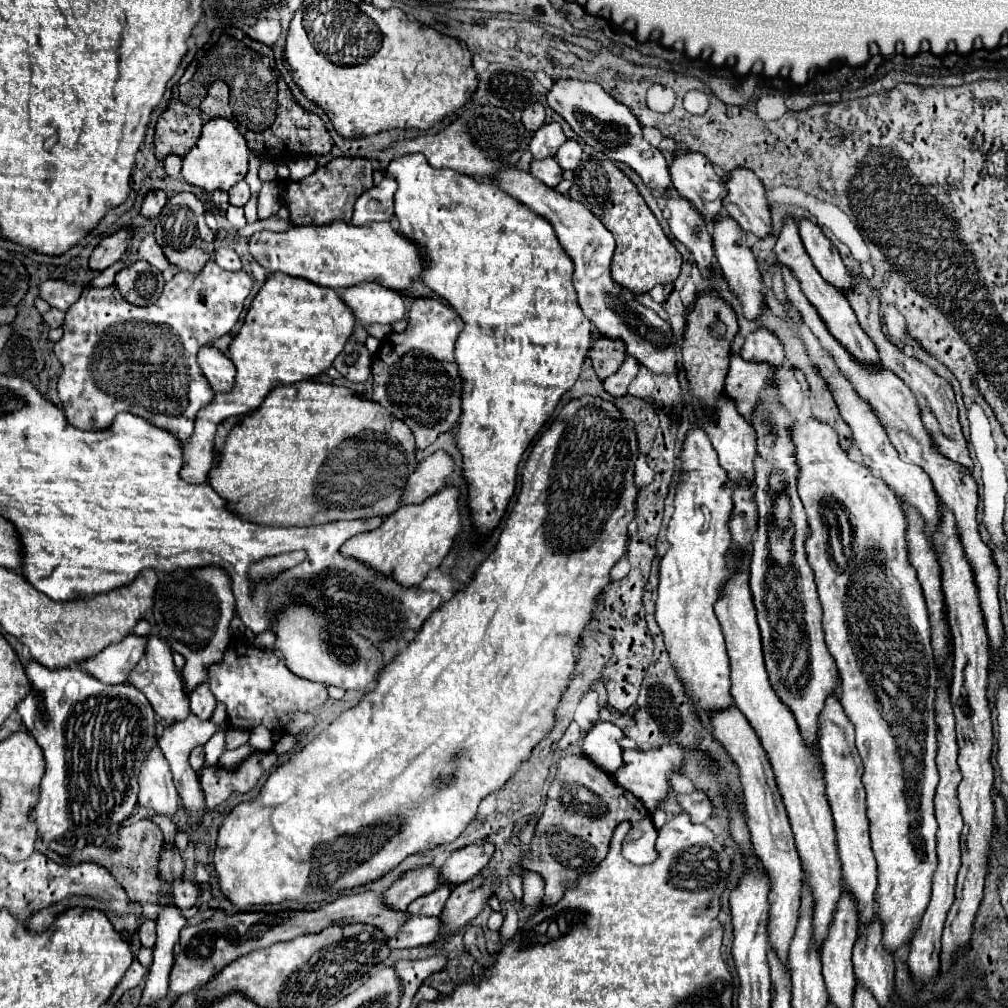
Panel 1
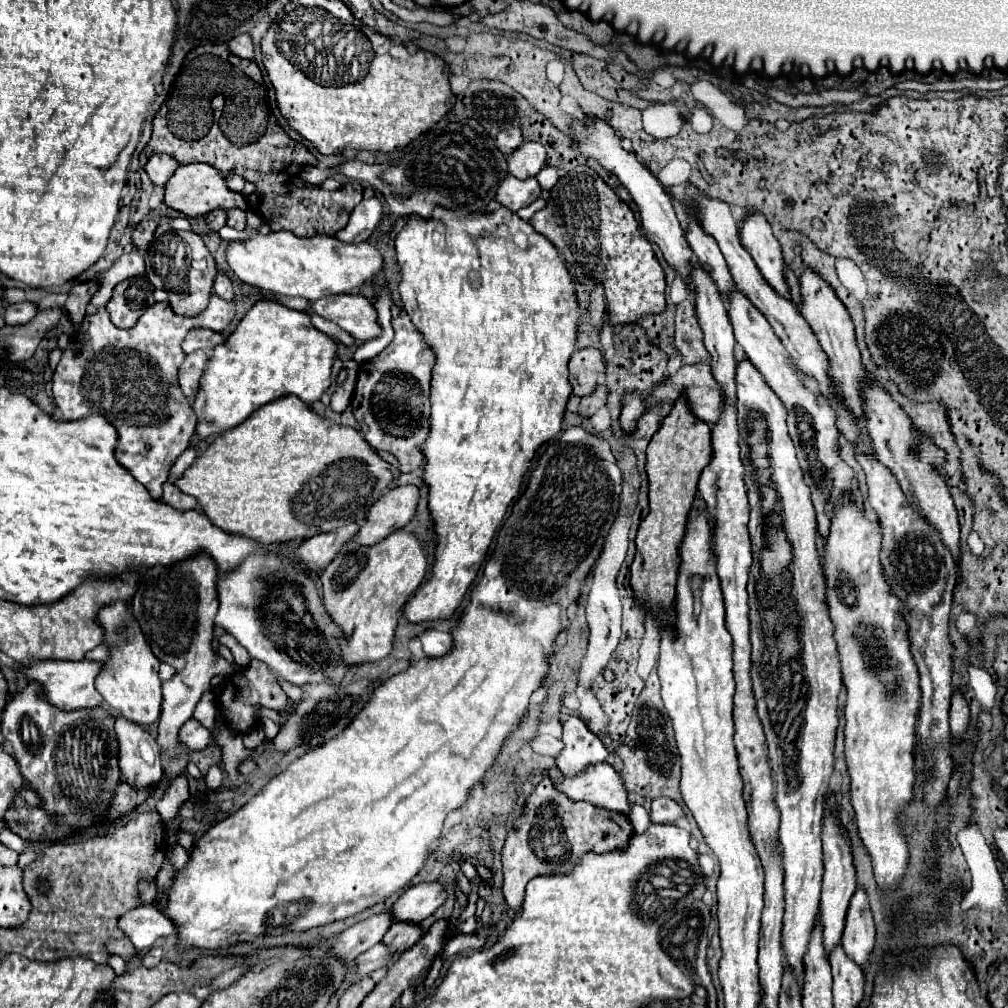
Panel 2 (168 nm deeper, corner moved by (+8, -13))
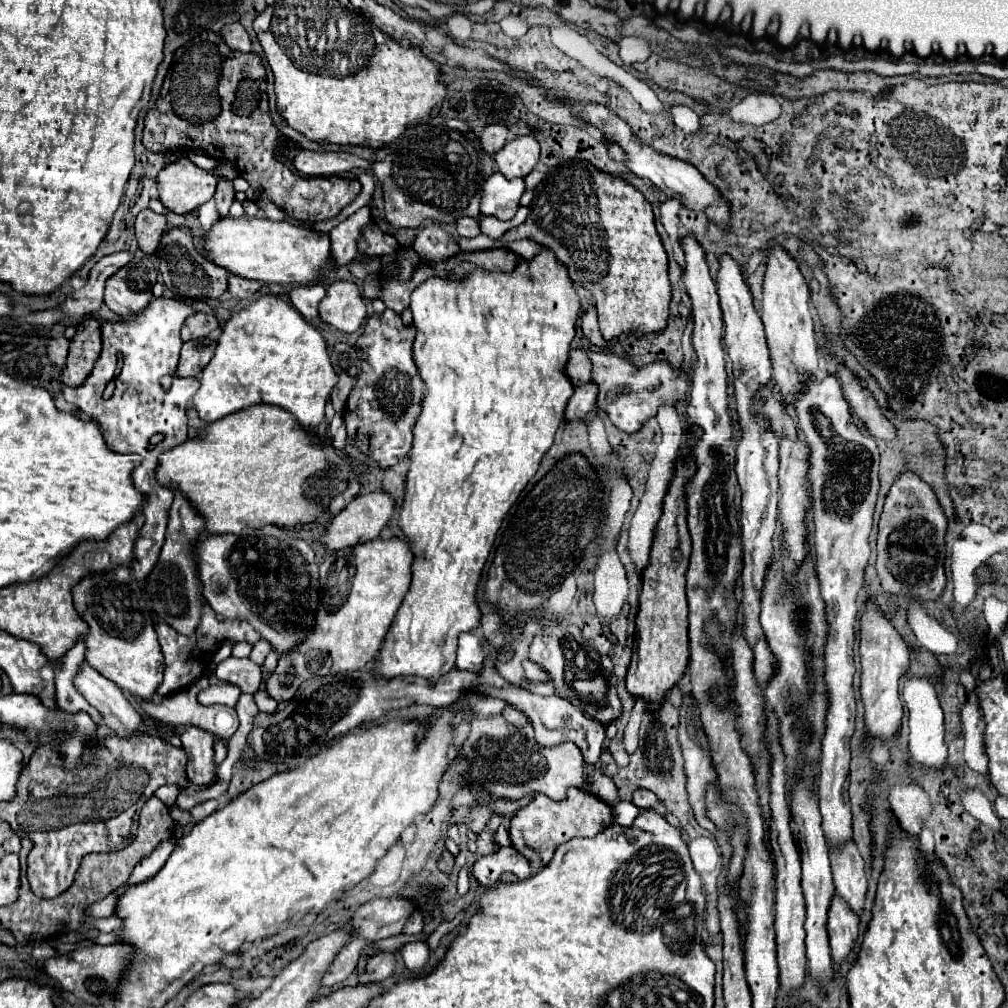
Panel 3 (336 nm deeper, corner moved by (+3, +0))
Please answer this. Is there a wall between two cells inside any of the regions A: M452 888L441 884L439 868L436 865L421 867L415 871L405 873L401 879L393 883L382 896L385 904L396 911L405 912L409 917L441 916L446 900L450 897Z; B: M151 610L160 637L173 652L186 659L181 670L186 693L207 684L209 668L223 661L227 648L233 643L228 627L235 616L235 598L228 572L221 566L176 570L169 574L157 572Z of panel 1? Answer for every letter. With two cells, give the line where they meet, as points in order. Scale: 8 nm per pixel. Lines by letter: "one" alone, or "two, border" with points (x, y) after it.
A: two, border (440, 883), (433, 890), (418, 896), (405, 909), (405, 912)
B: one

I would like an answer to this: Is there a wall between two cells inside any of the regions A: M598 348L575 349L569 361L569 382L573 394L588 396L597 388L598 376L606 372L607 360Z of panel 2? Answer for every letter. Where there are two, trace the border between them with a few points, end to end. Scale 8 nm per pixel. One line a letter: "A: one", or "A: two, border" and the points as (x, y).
A: one

